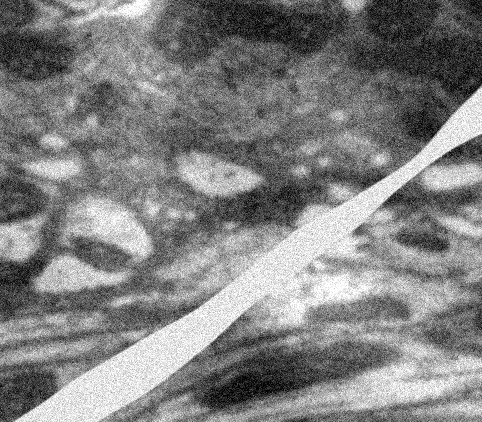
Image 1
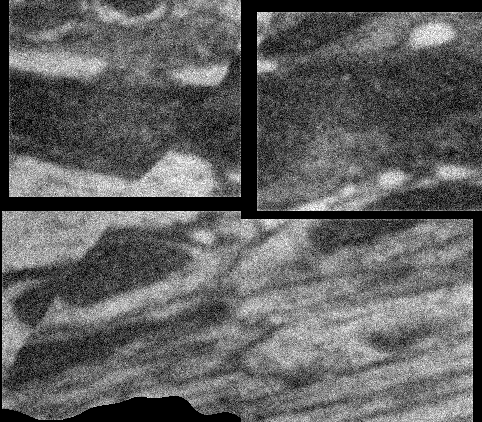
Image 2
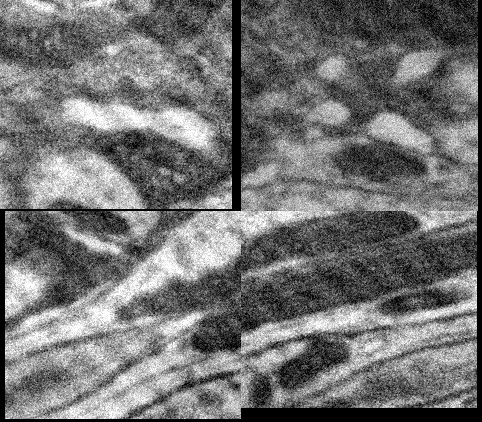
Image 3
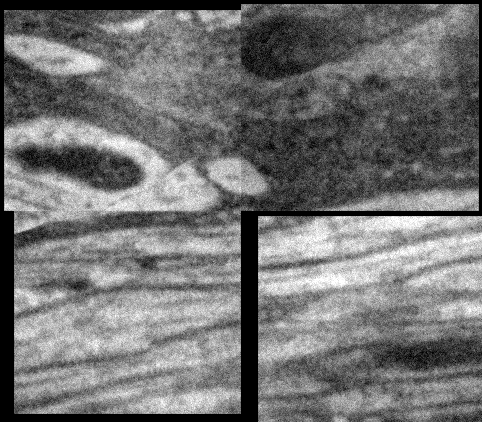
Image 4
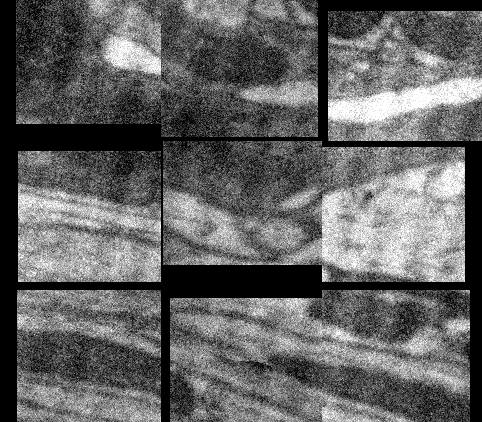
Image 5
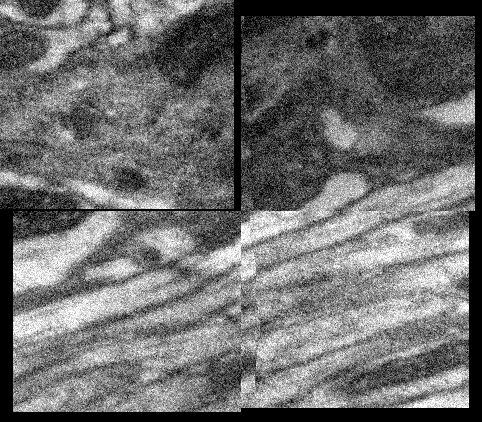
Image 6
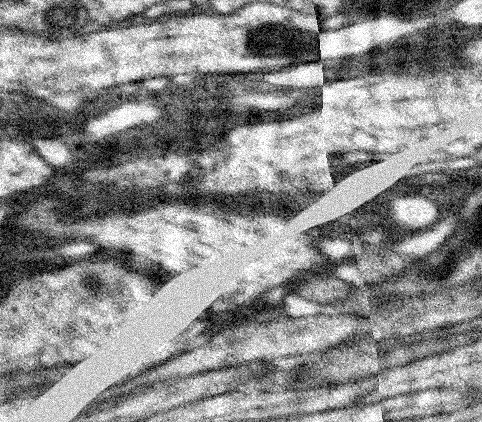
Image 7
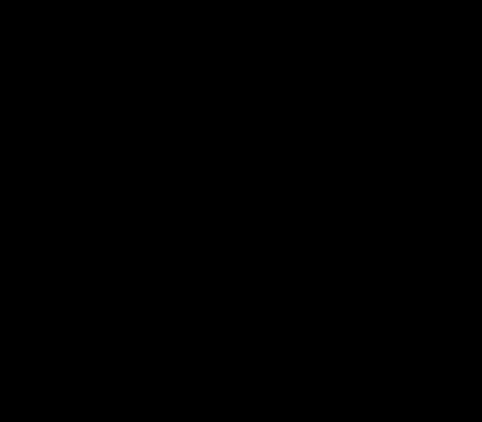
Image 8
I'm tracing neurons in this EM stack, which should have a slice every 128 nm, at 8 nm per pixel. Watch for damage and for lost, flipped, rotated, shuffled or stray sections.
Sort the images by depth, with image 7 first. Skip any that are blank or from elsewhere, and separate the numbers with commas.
7, 2, 5, 4, 6, 1, 3

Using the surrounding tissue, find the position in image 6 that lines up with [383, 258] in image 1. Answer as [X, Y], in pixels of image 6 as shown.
[368, 192]

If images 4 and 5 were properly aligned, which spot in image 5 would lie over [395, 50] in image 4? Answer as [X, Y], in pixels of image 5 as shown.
[166, 55]

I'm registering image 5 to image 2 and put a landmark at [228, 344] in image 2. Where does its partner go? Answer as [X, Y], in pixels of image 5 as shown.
[237, 390]

